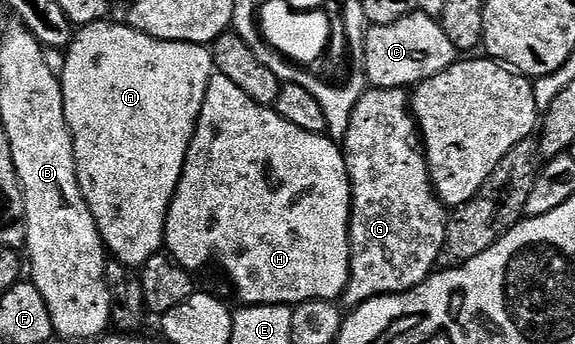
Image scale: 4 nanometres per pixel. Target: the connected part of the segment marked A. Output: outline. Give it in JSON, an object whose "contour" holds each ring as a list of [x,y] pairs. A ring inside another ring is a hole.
{"contour":[[[100,22],[90,24],[78,29],[71,37],[71,45],[66,48],[65,70],[61,77],[63,86],[63,105],[65,106],[65,118],[73,138],[73,150],[75,151],[75,169],[81,186],[81,194],[97,222],[97,230],[101,234],[106,251],[114,259],[120,260],[128,268],[135,270],[149,258],[160,255],[164,251],[163,235],[165,234],[165,222],[169,214],[169,206],[173,194],[179,185],[179,179],[185,166],[187,151],[191,145],[191,139],[195,133],[195,127],[201,114],[201,106],[205,102],[207,87],[215,72],[215,59],[211,56],[210,47],[189,42],[173,42],[172,40],[158,40],[141,30],[132,28],[130,23],[111,24],[112,22]]]}

